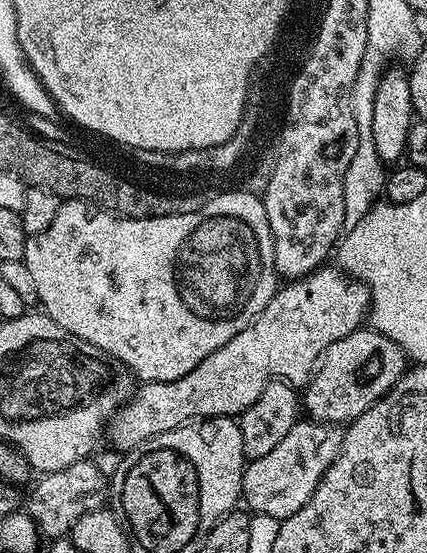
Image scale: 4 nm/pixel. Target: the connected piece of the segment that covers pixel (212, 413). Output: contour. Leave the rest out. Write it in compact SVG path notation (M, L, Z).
M323 264L302 278L287 281L274 293L272 300L268 300L264 312L260 312L260 316L256 316L252 324L248 324L248 328L236 332L236 336L232 336L228 344L216 348L212 356L200 360L200 364L196 364L196 368L192 368L188 376L180 376L180 380L171 382L147 382L139 385L126 405L115 410L109 419L108 438L110 434L110 442L116 449L129 452L152 436L168 434L176 427L195 420L226 420L229 414L241 416L249 406L256 404L256 396L264 392L271 380L285 380L295 388L305 387L322 361L323 352L336 340L359 329L367 321L369 313L370 289L333 265Z

